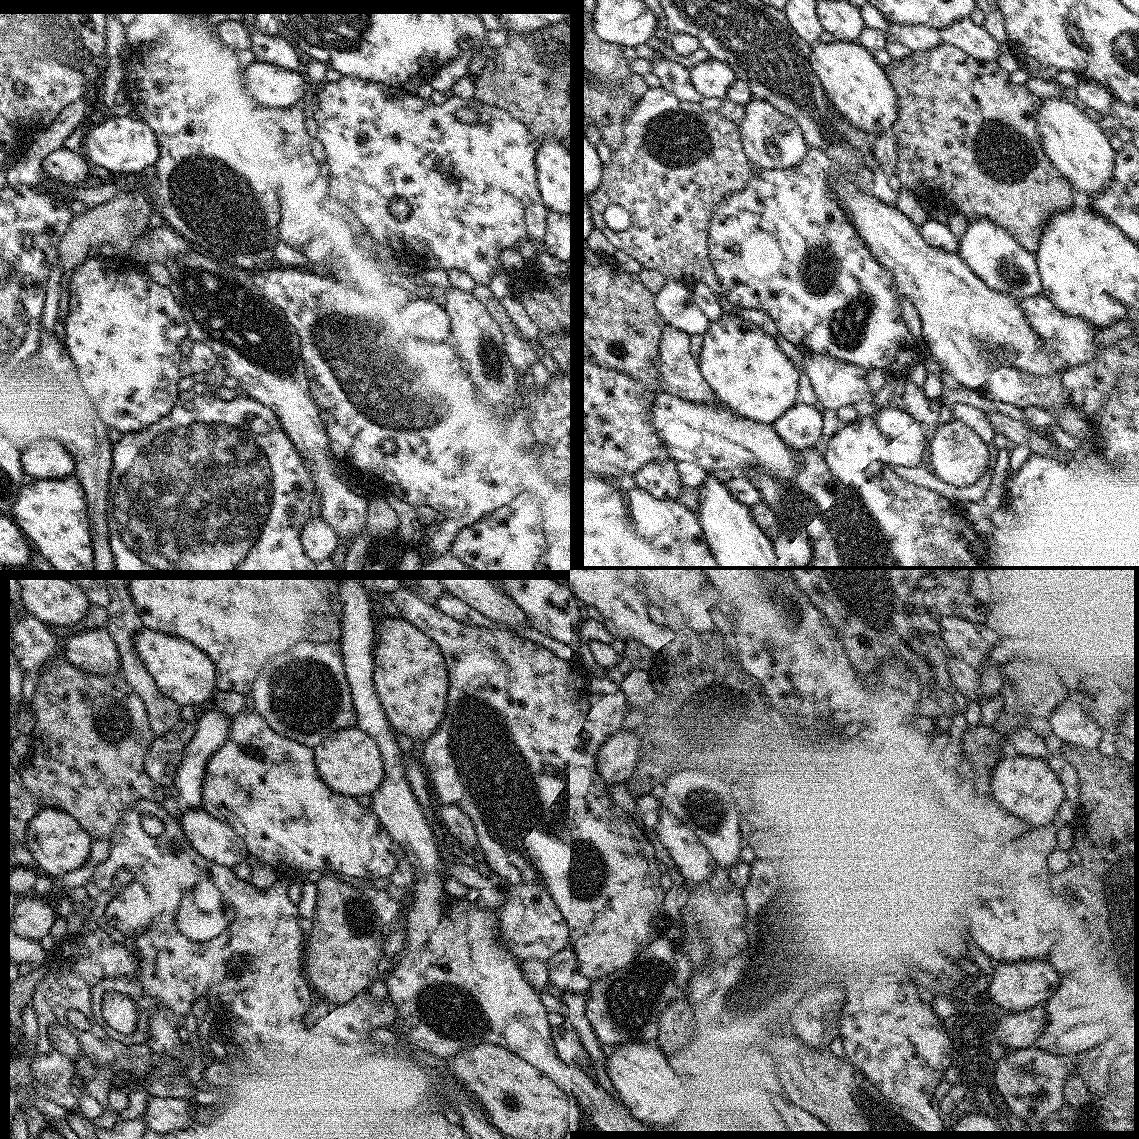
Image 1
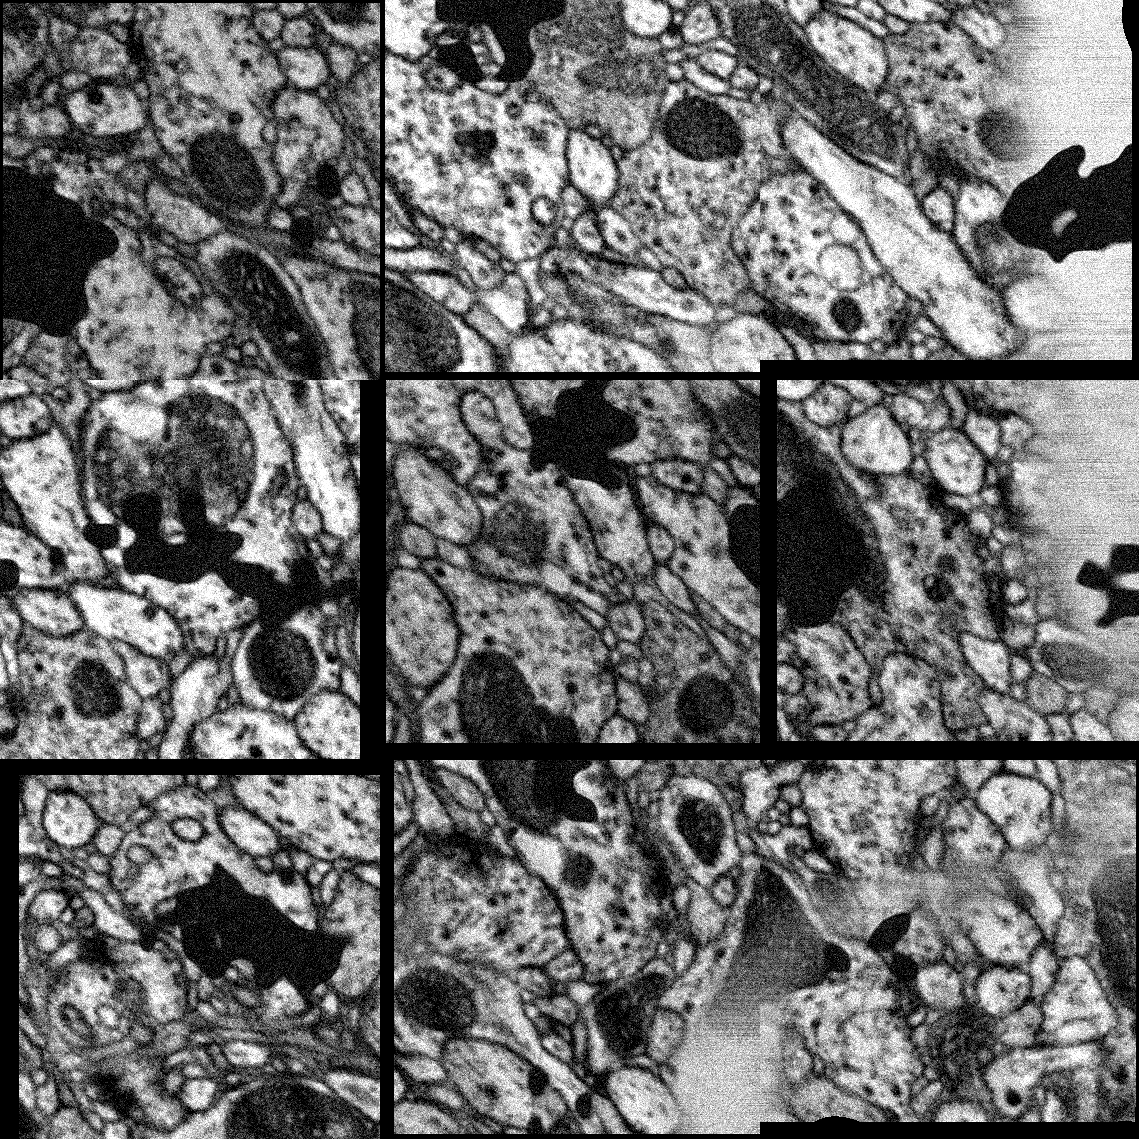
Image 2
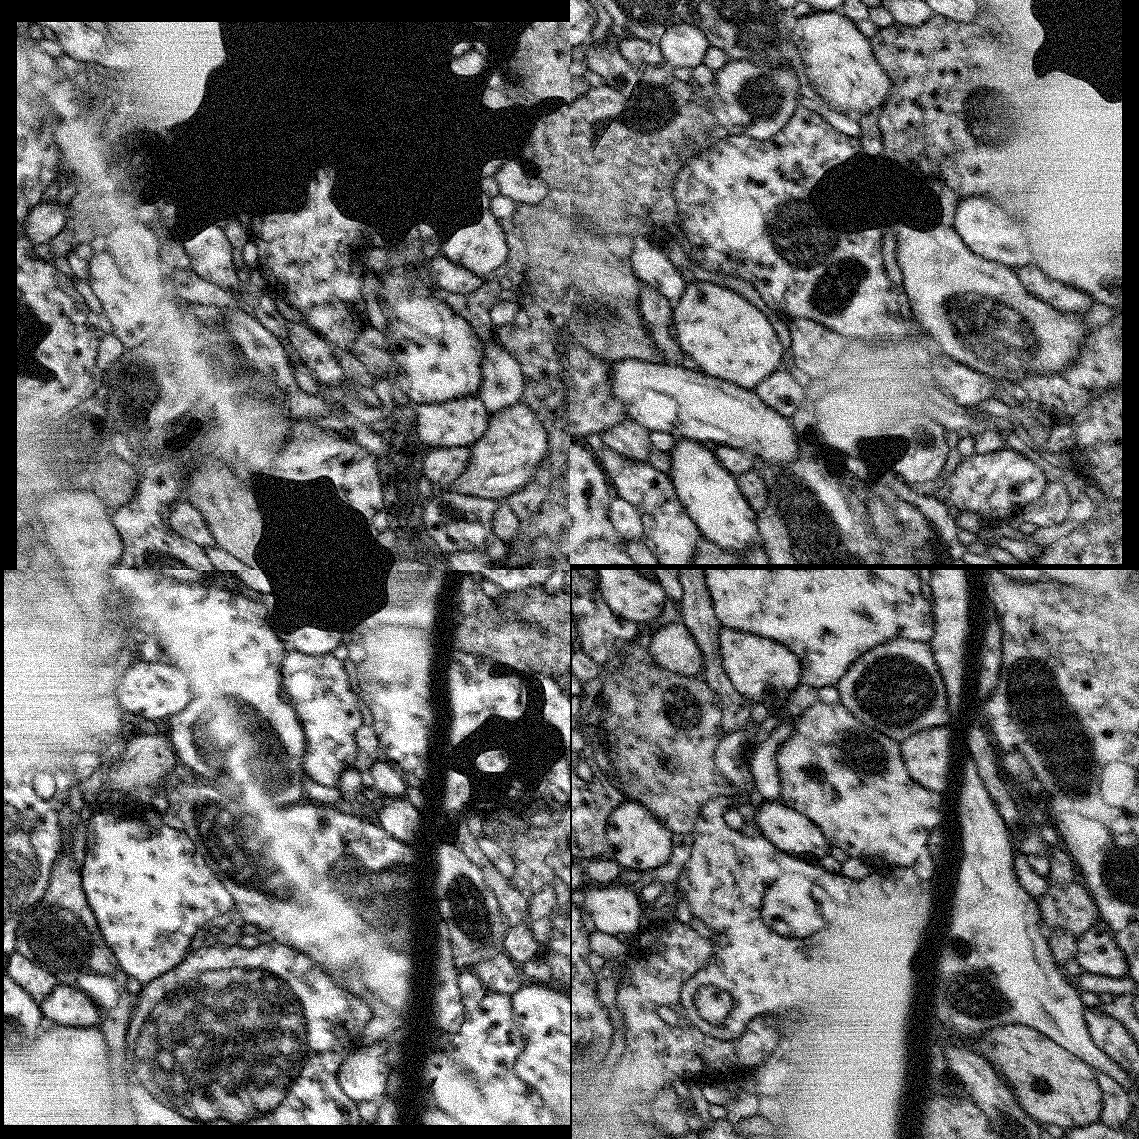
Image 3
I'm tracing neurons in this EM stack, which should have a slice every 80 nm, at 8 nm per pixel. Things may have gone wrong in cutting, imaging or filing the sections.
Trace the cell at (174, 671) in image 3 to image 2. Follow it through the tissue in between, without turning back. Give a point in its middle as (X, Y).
(101, 110)

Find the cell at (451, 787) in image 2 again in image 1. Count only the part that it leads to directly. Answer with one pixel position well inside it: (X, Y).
(452, 816)

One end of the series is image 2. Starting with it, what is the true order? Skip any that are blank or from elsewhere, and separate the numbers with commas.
2, 1, 3

